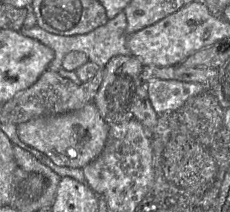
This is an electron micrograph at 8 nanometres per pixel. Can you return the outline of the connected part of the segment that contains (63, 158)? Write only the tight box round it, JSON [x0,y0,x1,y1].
[16,102,109,169]

